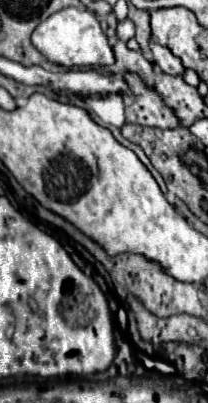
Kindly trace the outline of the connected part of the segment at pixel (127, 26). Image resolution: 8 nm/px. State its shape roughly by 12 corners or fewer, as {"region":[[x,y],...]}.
{"region":[[129,19],[117,25],[117,35],[127,41],[135,35],[135,27]]}

